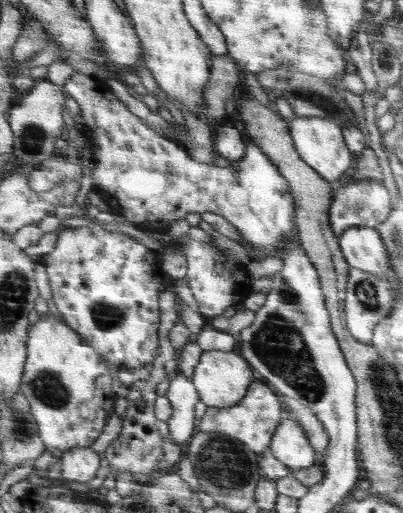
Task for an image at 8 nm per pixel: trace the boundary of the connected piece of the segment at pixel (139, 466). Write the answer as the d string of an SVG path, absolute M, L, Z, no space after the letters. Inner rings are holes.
M173 287L162 290L160 294L160 308L162 308L162 324L160 324L160 356L154 360L154 369L151 377L134 384L130 394L126 397L129 402L126 416L123 417L123 429L120 436L115 439L106 450L106 459L115 469L129 471L136 474L162 474L162 476L175 471L176 465L182 460L180 447L173 443L169 433L167 421L160 420L157 415L158 386L166 381L166 362L178 357L178 352L170 346L169 332L176 324L178 315L175 309L176 293Z

